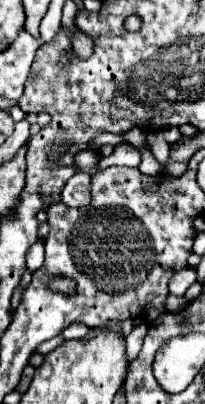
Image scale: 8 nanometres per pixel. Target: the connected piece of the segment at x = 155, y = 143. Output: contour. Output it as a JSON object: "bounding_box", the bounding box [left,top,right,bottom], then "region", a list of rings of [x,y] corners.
{"bounding_box":[146,131,169,165],"region":[[[164,131],[148,132],[146,134],[146,139],[156,160],[160,165],[166,165],[169,156],[169,145],[165,140]]]}

